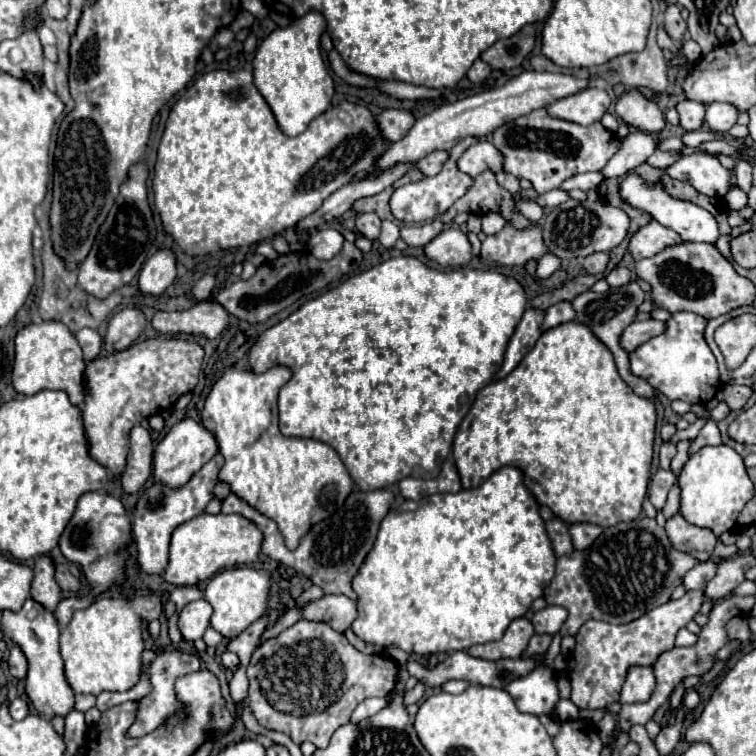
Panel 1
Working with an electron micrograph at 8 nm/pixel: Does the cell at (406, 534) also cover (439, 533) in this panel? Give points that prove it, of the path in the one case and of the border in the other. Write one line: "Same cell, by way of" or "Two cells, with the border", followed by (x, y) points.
Same cell, by way of (417, 524), (441, 524)

